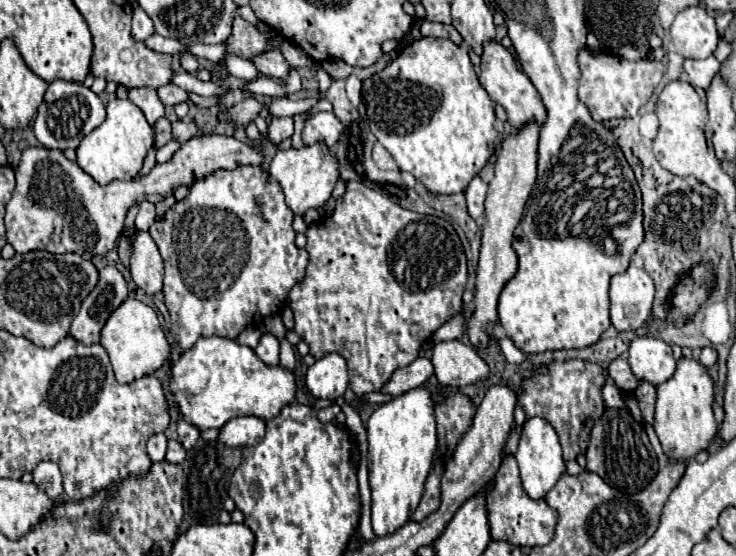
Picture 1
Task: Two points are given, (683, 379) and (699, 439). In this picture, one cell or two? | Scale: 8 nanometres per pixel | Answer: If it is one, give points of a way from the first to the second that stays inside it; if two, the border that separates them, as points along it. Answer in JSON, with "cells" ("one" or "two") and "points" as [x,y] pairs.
{"cells":"one","points":[[697,402],[703,426]]}

